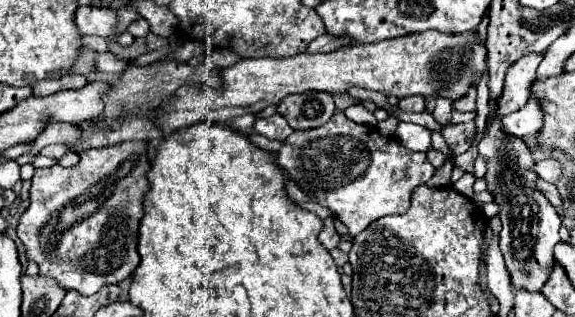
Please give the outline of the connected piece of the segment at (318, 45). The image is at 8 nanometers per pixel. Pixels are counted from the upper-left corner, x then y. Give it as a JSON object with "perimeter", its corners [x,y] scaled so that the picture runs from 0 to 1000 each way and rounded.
{"perimeter":[[[565,104],[565,110],[558,110],[555,123],[544,123],[544,129],[537,136],[537,155],[534,155],[534,161],[541,161],[541,167],[569,167],[569,161],[590,155],[590,148],[597,148],[597,142],[607,142],[607,136],[610,136],[607,117],[583,117],[583,110]]]}

